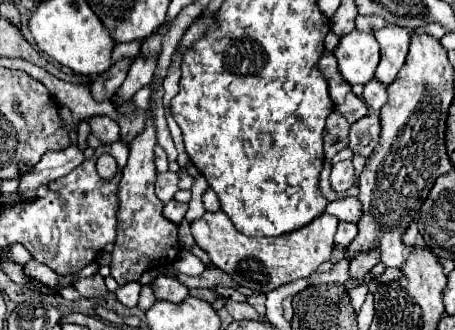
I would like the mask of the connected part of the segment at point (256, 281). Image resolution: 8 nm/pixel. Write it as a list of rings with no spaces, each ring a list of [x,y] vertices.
[[[205,212],[199,220],[191,224],[191,234],[195,242],[209,254],[209,260],[213,266],[229,274],[239,286],[257,290],[257,292],[271,292],[283,284],[289,284],[297,278],[309,276],[317,270],[317,266],[331,258],[333,252],[333,236],[337,230],[337,218],[331,214],[321,214],[305,228],[299,228],[295,232],[283,234],[279,238],[249,238],[241,232],[237,232],[225,216],[225,212]]]

